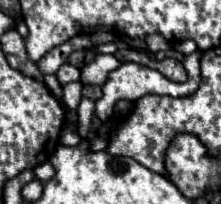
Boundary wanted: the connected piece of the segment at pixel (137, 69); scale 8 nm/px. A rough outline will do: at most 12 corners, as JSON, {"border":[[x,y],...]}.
{"border":[[201,52],[187,55],[188,80],[167,80],[153,68],[123,62],[110,72],[95,102],[111,116],[121,98],[193,94],[201,82]]}

